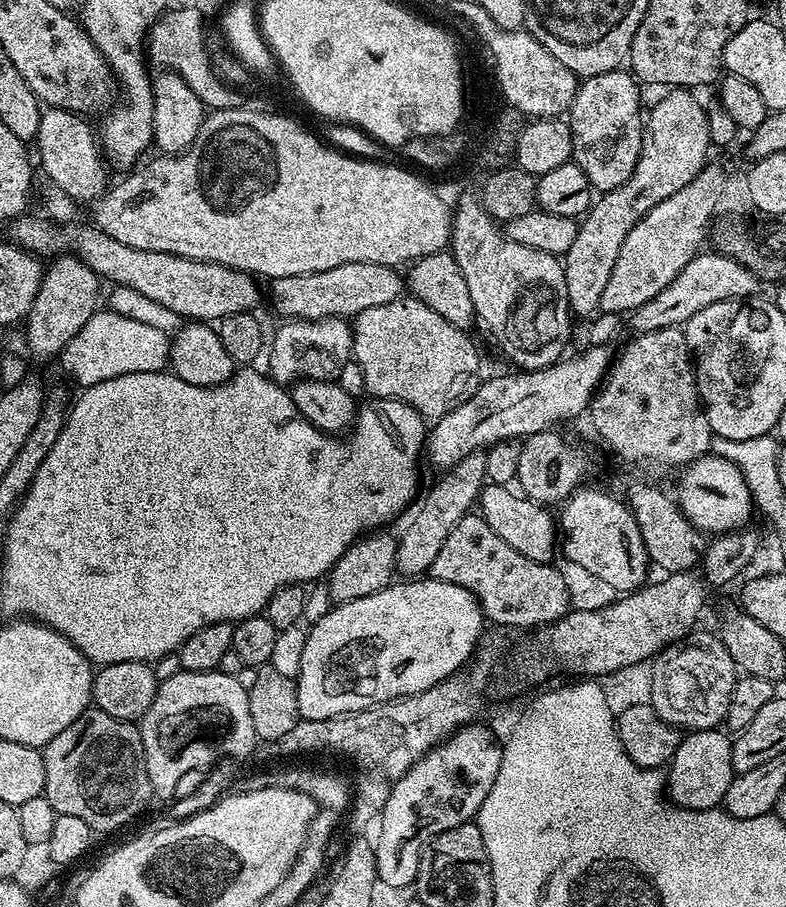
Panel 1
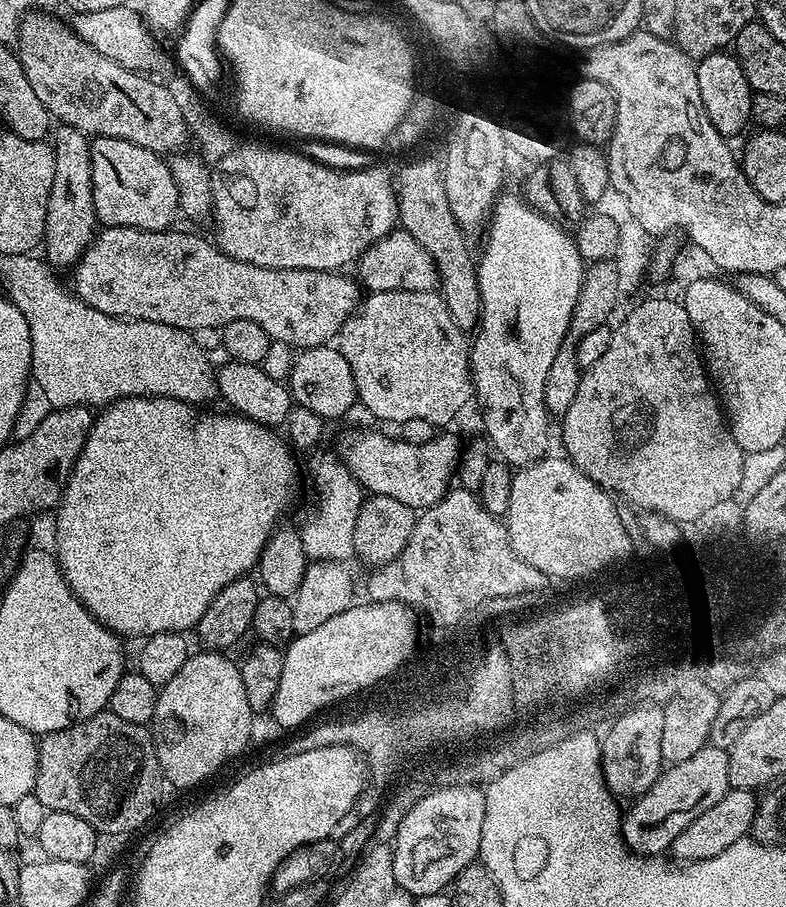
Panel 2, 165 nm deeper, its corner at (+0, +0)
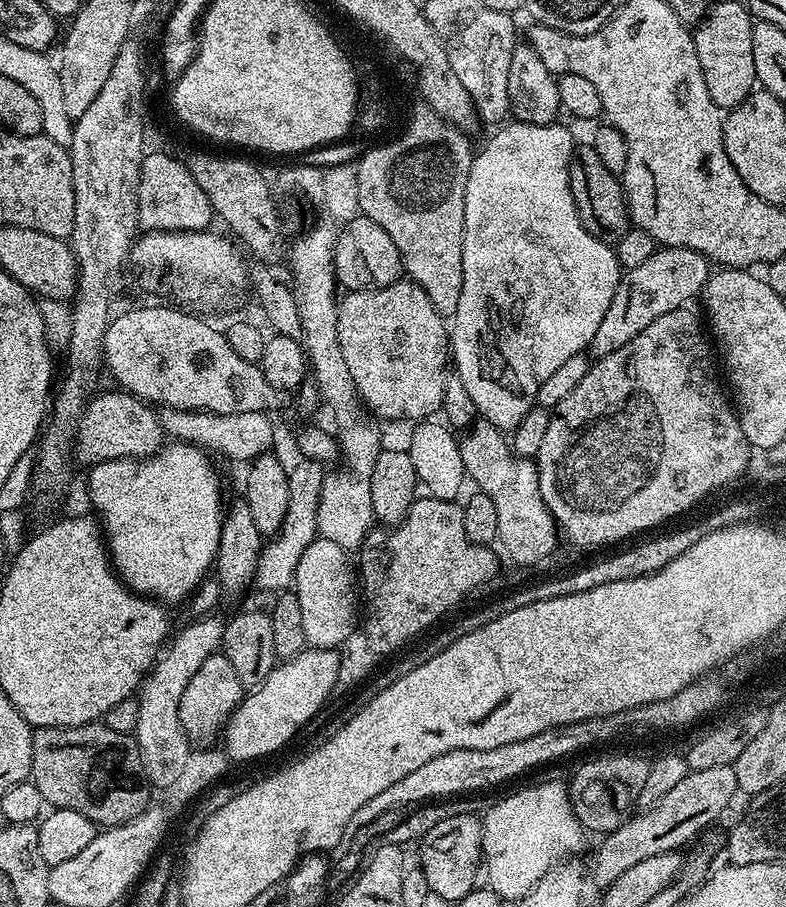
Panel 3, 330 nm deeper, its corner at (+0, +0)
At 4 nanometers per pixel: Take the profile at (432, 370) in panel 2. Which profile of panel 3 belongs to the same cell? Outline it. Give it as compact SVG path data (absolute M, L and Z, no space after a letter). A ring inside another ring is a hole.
M401 278L395 284L378 290L348 292L345 297L345 300L343 297L338 304L338 342L342 346L342 358L346 358L346 370L350 370L350 378L354 382L359 399L366 405L367 411L375 414L381 421L412 420L411 422L420 422L425 418L435 417L443 409L444 391L450 375L450 328L445 317L440 316L438 310L434 310L430 298L426 298L424 291L407 278Z

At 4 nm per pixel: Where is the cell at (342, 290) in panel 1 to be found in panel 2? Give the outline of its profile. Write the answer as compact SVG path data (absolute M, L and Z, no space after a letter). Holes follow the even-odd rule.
M104 228L81 254L71 269L71 291L102 314L123 320L162 322L200 334L203 328L219 330L237 318L258 322L277 345L289 344L292 350L317 348L339 337L346 318L350 318L362 300L362 288L343 271L323 272L305 268L263 268L230 258L211 239L203 240L192 232L151 232L137 228Z

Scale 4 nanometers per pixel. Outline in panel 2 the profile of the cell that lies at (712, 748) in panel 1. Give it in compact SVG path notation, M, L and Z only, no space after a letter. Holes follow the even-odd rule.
M707 746L685 761L668 764L654 786L635 797L631 801L632 809L623 813L624 844L637 855L649 858L667 853L674 838L678 838L694 818L706 814L706 810L715 806L728 790L728 754L725 749Z

